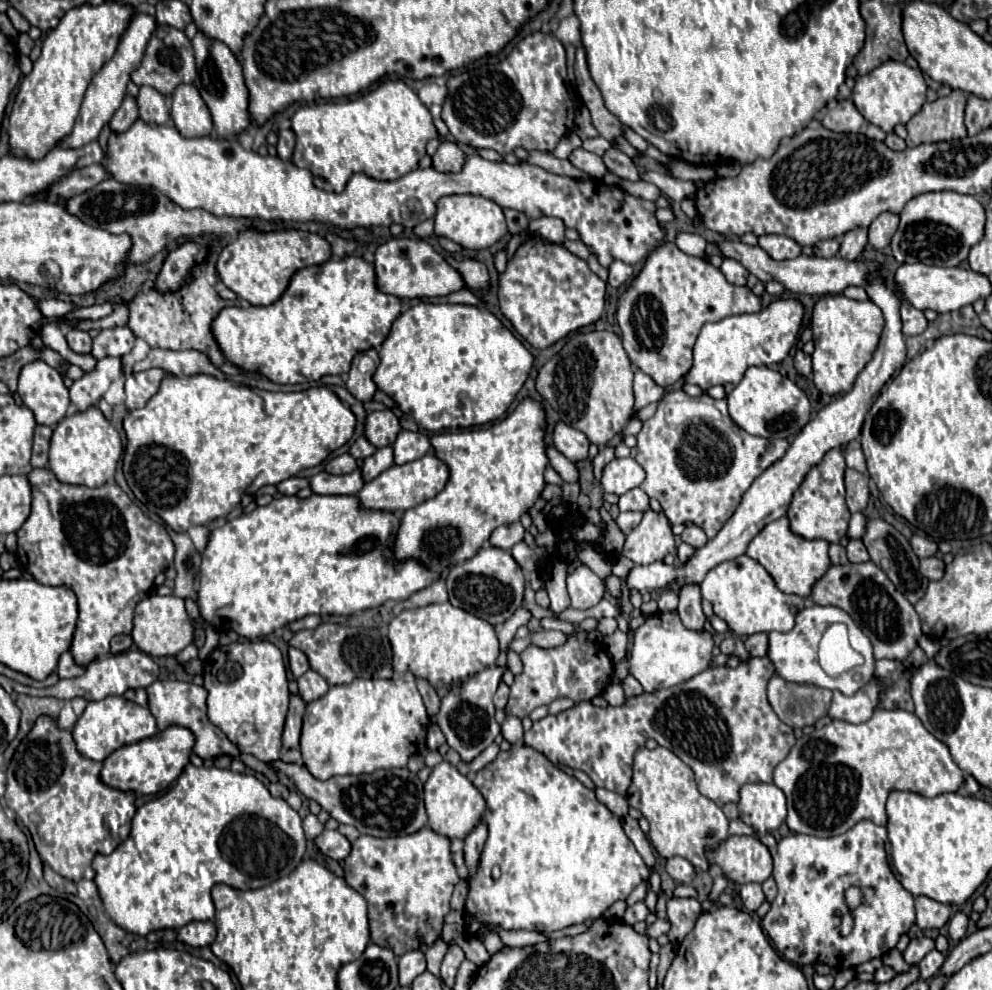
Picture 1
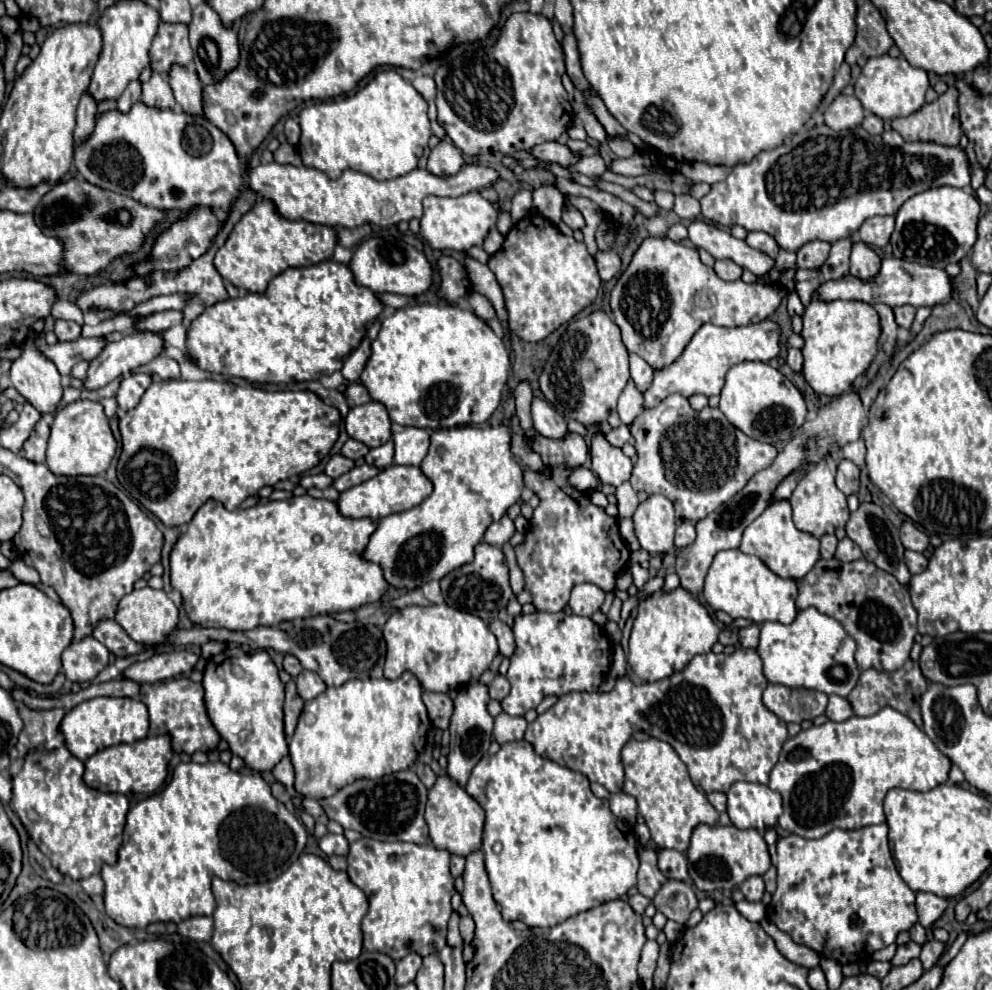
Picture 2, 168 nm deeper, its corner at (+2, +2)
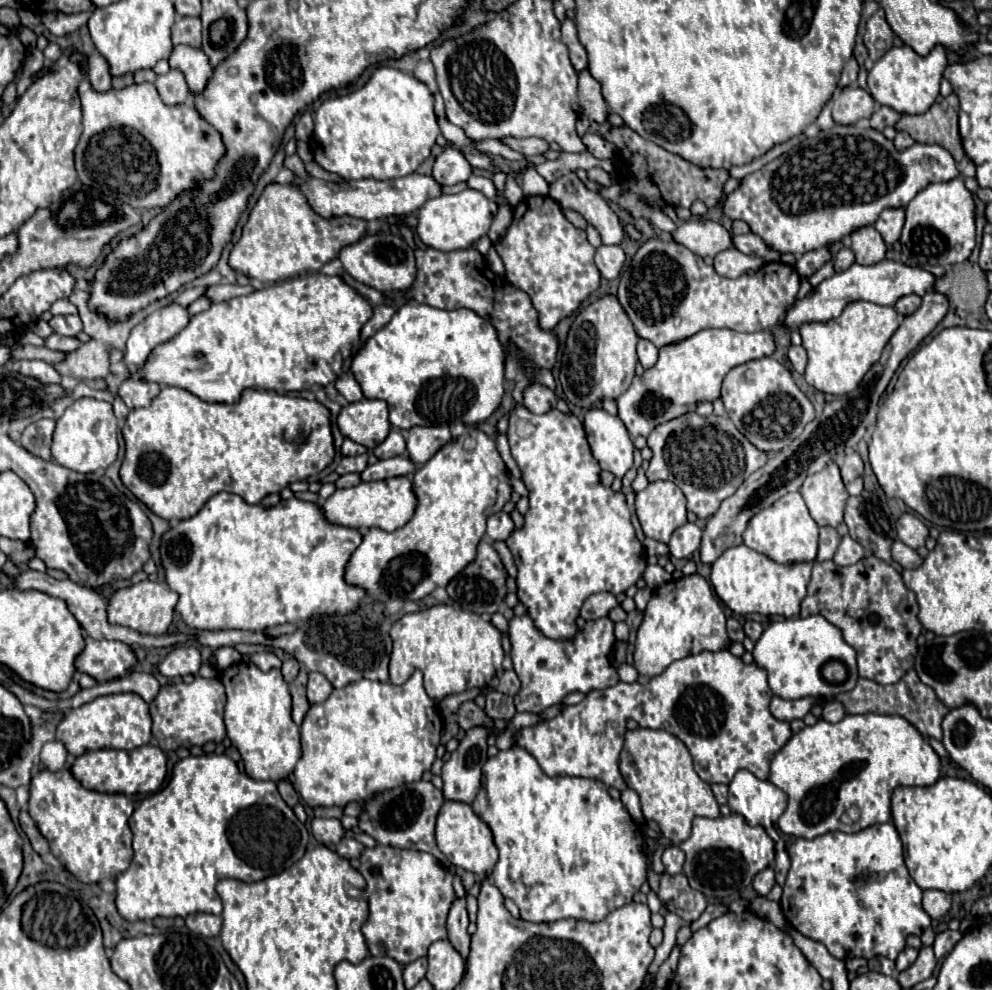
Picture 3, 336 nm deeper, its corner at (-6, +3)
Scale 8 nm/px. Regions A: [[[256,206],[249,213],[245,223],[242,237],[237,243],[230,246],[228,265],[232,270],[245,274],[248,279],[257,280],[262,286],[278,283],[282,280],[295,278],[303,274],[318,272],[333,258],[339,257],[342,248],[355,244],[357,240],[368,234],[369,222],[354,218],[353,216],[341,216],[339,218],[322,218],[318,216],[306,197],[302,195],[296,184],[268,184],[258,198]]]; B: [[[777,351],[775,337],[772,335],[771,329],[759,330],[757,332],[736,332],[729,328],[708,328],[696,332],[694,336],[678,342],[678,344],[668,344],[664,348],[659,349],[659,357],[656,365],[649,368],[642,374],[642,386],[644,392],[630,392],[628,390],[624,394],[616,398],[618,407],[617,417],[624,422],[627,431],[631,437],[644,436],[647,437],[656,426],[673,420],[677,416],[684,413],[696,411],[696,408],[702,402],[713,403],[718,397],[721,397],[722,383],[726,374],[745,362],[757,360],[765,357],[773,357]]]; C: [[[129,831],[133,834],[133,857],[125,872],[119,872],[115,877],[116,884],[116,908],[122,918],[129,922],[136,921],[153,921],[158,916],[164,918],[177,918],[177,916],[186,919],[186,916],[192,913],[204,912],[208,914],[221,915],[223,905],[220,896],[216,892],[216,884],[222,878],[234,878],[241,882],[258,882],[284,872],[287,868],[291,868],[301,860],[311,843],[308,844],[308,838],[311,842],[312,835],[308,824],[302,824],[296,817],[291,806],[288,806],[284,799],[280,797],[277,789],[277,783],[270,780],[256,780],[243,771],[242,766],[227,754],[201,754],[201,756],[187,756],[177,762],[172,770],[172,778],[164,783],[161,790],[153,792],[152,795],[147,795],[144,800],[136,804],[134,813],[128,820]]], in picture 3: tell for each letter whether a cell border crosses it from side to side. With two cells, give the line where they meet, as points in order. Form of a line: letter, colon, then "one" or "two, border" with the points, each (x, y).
A: one
B: one
C: one

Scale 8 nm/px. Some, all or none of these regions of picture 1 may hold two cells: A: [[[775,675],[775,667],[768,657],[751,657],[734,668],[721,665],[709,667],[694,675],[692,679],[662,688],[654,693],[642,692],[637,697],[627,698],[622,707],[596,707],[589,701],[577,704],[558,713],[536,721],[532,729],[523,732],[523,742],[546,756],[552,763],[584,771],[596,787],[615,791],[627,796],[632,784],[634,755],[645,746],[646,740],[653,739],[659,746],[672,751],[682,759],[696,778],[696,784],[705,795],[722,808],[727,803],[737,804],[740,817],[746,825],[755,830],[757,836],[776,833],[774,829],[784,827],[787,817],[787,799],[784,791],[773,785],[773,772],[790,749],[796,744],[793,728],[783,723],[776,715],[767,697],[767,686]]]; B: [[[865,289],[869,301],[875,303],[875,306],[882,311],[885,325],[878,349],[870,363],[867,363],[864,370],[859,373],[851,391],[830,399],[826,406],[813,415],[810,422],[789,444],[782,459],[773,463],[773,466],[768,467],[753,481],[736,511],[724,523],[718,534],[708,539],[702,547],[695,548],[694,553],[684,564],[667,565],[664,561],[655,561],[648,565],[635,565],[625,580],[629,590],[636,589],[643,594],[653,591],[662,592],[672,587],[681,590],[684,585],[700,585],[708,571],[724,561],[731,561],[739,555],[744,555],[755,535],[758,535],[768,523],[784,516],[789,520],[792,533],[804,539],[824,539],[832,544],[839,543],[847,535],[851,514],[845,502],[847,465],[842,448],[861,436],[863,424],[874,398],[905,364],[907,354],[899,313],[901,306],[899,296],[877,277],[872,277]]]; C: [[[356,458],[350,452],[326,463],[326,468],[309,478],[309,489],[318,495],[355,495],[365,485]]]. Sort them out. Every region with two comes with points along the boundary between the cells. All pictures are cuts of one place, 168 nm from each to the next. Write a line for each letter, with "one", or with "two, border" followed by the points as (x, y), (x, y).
A: two, border (772, 784), (759, 781), (744, 784), (739, 789), (737, 803)
B: two, border (841, 449), (839, 447), (830, 448), (805, 474), (789, 501), (786, 509), (787, 515)
C: two, border (325, 469), (331, 474), (346, 474), (356, 468), (358, 469)

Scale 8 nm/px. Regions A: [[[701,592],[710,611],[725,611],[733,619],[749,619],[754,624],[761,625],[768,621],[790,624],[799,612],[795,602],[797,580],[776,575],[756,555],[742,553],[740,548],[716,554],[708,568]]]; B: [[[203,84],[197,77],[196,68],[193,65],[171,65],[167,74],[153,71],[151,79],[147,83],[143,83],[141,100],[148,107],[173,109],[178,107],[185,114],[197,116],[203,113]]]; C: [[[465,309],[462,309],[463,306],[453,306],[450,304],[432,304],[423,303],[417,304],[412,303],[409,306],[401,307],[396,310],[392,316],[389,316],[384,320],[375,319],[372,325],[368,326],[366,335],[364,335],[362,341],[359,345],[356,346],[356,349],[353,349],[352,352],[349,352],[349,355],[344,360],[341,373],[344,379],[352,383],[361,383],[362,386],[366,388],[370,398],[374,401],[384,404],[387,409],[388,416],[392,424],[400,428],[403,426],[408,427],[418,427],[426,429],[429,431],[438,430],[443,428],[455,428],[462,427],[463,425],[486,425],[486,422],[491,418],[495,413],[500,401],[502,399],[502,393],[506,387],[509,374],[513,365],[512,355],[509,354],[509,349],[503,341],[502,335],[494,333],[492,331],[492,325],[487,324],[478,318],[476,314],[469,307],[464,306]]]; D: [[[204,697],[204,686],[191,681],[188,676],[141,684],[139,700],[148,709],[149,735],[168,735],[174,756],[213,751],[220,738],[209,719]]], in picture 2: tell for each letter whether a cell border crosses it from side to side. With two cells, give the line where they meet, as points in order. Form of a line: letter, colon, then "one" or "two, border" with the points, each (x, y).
A: one
B: two, border (167, 74), (168, 84), (177, 106)
C: two, border (381, 321), (376, 335), (370, 343), (367, 361), (359, 374), (361, 382)
D: one

